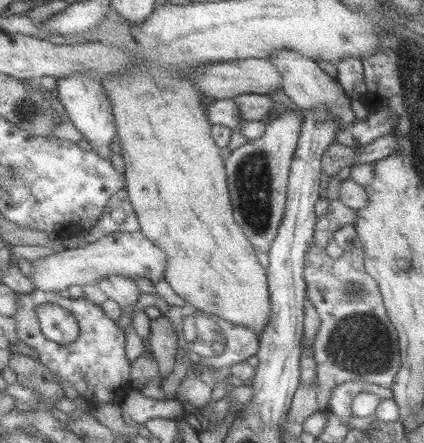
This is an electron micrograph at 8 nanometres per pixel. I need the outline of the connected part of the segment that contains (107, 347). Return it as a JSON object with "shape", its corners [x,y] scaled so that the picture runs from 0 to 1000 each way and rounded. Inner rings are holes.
{"shape":[[[83,652],[73,661],[45,661],[40,670],[40,745],[52,777],[61,777],[87,797],[94,815],[123,835],[137,856],[153,856],[212,914],[262,907],[290,907],[304,885],[318,880],[309,865],[309,810],[300,806],[297,740],[285,743],[276,725],[262,722],[236,688],[217,684],[198,668],[158,673],[130,657]],[[97,682],[139,686],[167,702],[191,738],[191,758],[167,777],[139,777],[116,767],[90,718],[85,691]]]}

